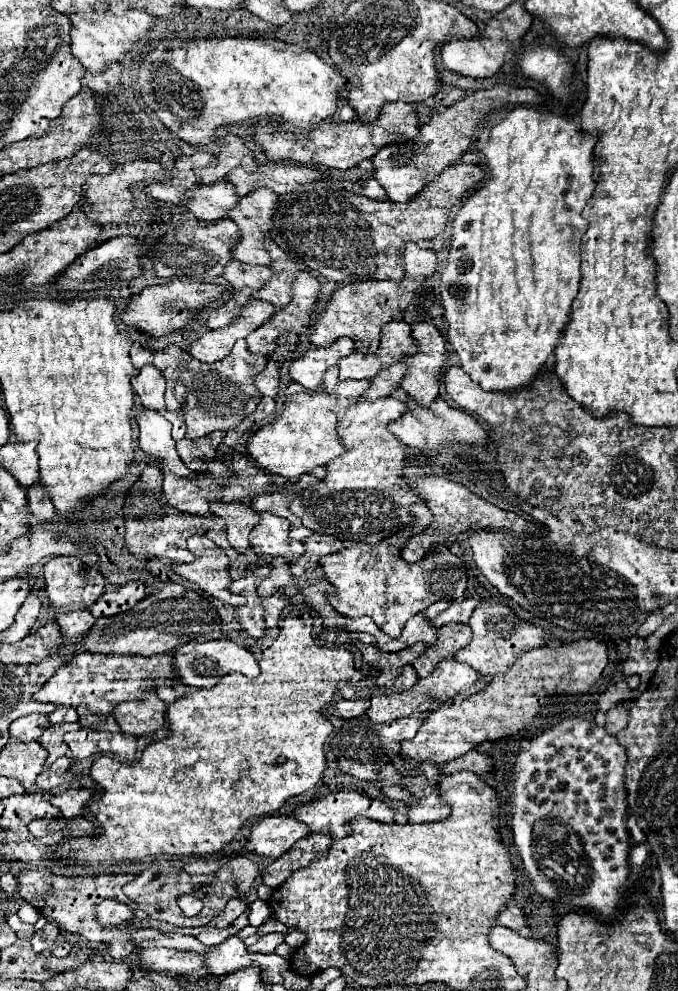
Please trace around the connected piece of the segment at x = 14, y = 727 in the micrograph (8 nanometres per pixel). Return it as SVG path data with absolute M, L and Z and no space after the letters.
M46 715L20 717L10 725L10 739L20 739L22 743L36 741L46 727L50 727L50 721L46 719Z

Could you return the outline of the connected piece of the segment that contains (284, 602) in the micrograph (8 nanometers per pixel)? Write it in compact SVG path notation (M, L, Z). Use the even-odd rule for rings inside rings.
M274 593L272 597L262 599L262 603L264 603L264 609L266 609L266 625L268 627L276 627L278 621L280 621L282 611L292 603L292 599L286 599L286 597Z

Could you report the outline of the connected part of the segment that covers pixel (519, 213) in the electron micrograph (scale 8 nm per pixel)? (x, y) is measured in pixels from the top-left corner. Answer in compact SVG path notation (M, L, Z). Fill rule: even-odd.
M516 107L506 115L496 113L476 141L476 149L486 157L490 177L456 213L452 249L440 289L448 321L446 339L460 357L460 367L484 389L514 391L524 387L560 343L580 283L580 239L586 231L582 209L594 193L594 145L596 135L584 135L572 119L548 107Z

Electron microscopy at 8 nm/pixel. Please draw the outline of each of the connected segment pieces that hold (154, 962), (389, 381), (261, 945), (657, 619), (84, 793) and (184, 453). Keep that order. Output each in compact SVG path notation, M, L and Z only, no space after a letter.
M142 949L140 953L140 969L156 971L156 973L194 973L204 967L204 959L200 955L192 955L192 951L172 951L172 949Z
M404 363L390 365L388 369L380 371L372 379L372 387L368 391L364 391L364 399L376 401L382 397L390 397L400 387L400 379L404 379L404 375L408 375L408 365L404 365Z
M270 933L270 935L264 935L258 943L254 943L250 947L250 953L274 953L276 945L284 941L284 933Z
M652 613L642 625L640 625L640 629L638 629L638 635L652 635L654 631L656 631L656 627L658 625L662 625L662 613Z
M78 787L78 789L66 789L56 793L56 797L52 799L52 803L60 809L62 817L66 819L74 819L80 817L86 803L92 799L94 789L86 789L86 787Z
M214 431L202 439L182 439L176 443L178 455L194 473L208 471L205 462L215 461L218 455L220 441L224 439L224 431Z

